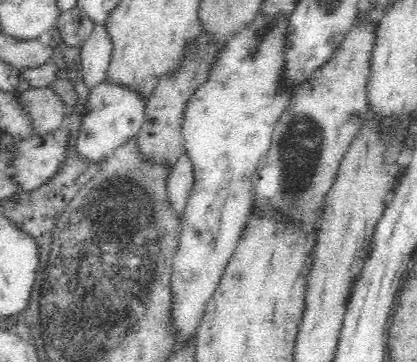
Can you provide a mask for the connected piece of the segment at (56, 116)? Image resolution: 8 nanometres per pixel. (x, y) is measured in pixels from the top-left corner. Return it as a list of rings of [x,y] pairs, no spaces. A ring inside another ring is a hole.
[[[29,87],[17,96],[21,107],[33,117],[37,134],[42,135],[61,127],[68,108],[63,97],[51,87]]]

